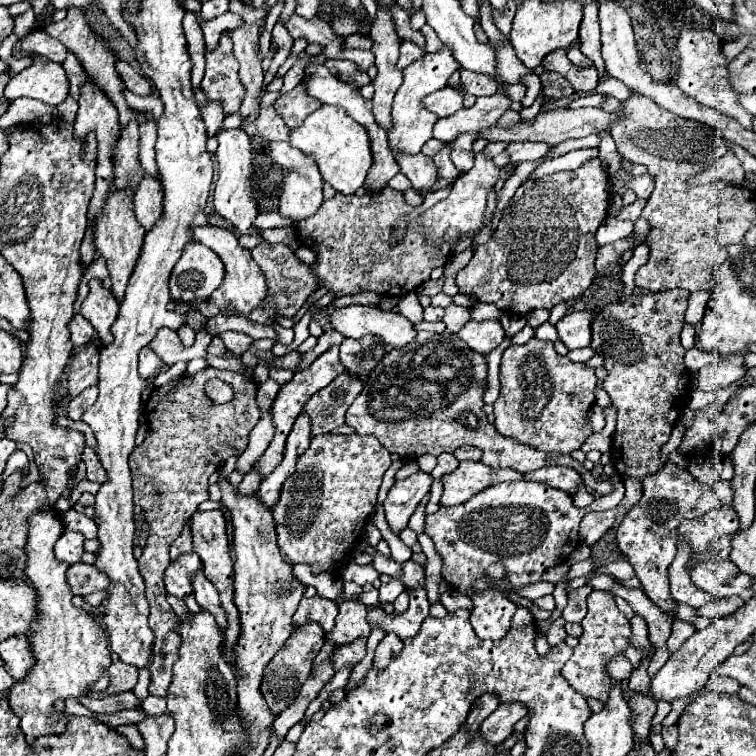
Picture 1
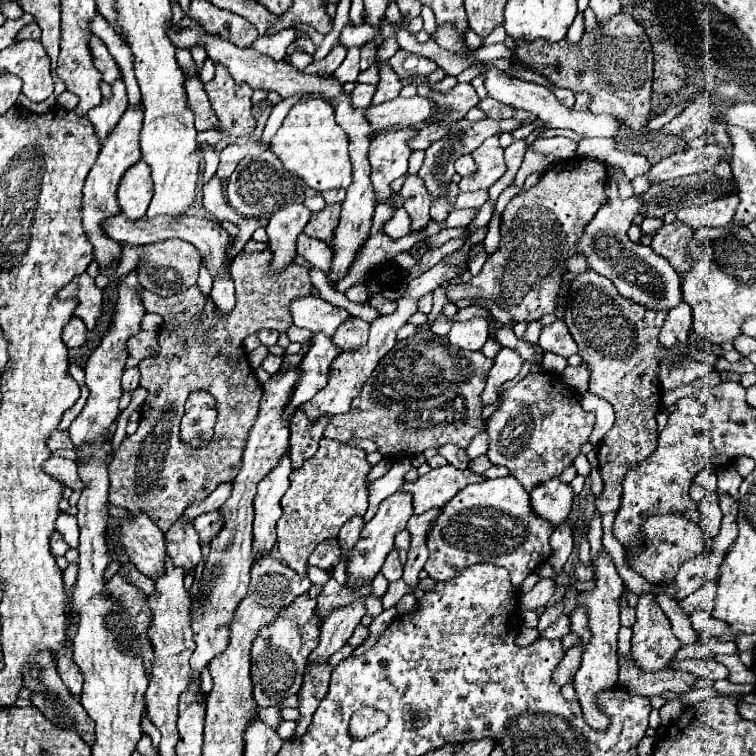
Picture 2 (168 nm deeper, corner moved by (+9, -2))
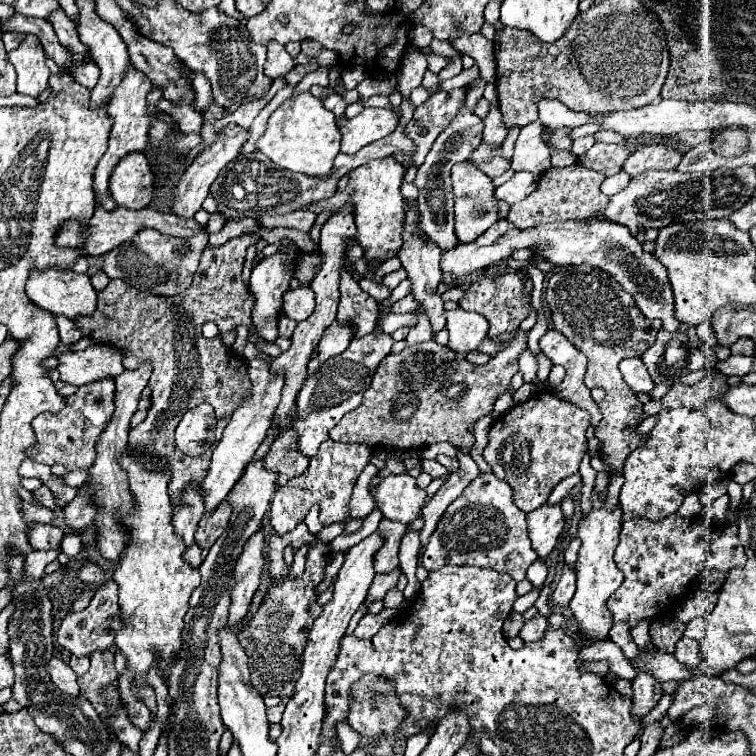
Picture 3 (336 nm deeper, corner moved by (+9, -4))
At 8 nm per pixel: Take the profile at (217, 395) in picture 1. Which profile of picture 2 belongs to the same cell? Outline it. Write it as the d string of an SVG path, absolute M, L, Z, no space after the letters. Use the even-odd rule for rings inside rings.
M195 391L185 405L181 419L181 437L189 447L207 447L215 427L215 399L205 391Z

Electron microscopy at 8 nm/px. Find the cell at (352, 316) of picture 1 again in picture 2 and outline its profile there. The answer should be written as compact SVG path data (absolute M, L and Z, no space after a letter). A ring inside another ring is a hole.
M313 295L293 299L289 311L293 317L293 325L305 327L311 333L325 333L329 337L333 337L335 329L349 319L349 313L345 309L333 307L325 299Z

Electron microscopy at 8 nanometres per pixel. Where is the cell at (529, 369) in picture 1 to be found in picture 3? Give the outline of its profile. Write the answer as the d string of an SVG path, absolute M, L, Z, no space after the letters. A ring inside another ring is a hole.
M543 389L493 423L489 443L483 449L483 459L499 479L513 487L515 505L529 513L547 503L551 489L559 481L577 473L579 463L587 453L585 429L589 423L591 415L587 411L557 397L553 391Z

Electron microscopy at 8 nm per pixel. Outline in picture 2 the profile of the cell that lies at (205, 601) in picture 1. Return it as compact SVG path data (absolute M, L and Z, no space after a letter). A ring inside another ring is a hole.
M179 517L179 521L175 521L173 527L165 533L165 547L167 553L173 557L175 565L185 567L185 571L197 567L201 559L199 535L195 533L193 523L183 517Z

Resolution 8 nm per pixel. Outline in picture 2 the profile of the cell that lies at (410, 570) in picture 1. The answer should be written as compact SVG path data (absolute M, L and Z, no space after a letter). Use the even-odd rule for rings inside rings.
M393 547L393 551L387 555L387 559L385 559L385 563L383 563L383 569L381 569L381 573L389 579L389 581L397 581L397 579L401 579L401 561L399 561L399 555L397 555L397 549Z

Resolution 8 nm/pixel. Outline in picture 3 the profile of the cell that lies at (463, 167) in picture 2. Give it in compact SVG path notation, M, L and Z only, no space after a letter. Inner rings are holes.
M471 161L457 163L451 171L451 179L455 193L455 233L459 243L471 243L497 221L497 199L493 197L493 183ZM483 207L487 209L487 213L483 213Z

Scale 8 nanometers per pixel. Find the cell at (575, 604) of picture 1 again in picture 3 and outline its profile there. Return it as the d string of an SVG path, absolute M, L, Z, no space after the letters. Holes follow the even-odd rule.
M575 537L570 542L569 547L564 553L564 562L572 569L575 569L580 547L581 547L581 540L578 537Z

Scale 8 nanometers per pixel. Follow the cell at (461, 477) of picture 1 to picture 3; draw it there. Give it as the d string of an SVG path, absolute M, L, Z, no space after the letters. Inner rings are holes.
M403 473L403 475L391 475L379 481L377 477L371 481L371 487L377 487L373 491L377 505L385 519L399 521L403 525L413 523L427 501L427 491L421 489L415 481L415 477Z

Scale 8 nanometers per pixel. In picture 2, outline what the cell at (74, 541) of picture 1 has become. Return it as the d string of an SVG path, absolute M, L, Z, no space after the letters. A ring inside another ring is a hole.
M53 531L49 543L51 543L51 553L53 553L55 557L57 557L57 555L63 555L63 553L69 549L67 543L63 541L63 535L59 535L59 531Z

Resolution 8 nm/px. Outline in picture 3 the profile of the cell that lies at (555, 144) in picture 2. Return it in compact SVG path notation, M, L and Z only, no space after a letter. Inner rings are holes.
M589 135L589 137L579 137L579 139L575 139L573 141L573 145L571 145L571 153L575 155L575 157L581 157L581 155L585 155L591 147L593 147L593 143L595 143L595 139Z

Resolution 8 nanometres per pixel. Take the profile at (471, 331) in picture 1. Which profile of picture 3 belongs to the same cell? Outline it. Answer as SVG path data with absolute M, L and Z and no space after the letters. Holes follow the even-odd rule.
M455 309L447 311L447 329L449 329L449 347L455 353L469 353L475 351L483 339L487 337L489 323L483 315L475 311Z

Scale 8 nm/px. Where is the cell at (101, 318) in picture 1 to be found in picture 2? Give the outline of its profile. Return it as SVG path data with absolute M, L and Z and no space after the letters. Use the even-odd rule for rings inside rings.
M83 273L77 275L75 281L67 283L67 287L63 287L57 293L59 299L77 299L77 307L75 307L75 317L79 317L89 329L95 329L97 319L101 315L103 309L103 291L95 285L95 281Z

